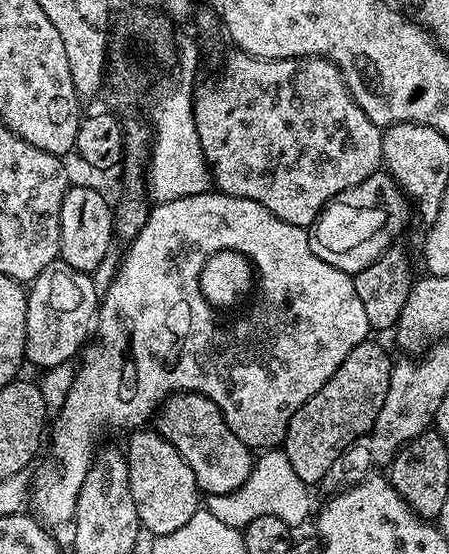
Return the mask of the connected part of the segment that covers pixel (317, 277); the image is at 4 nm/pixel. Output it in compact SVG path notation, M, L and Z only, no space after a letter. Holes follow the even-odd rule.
M209 192L194 196L182 196L178 200L153 205L149 209L148 219L142 232L127 245L125 250L128 251L125 252L124 258L122 254L119 259L116 277L113 278L99 299L98 313L94 323L94 341L83 351L82 357L79 359L79 362L81 361L80 368L78 366L75 371L73 384L69 388L63 406L58 410L60 419L57 420L53 430L51 427L52 463L49 464L48 469L34 478L32 490L34 514L43 525L57 528L56 526L64 526L67 522L69 525L75 519L76 501L80 495L82 484L86 480L86 474L90 472L92 462L96 459L96 451L101 445L100 437L107 430L135 432L147 427L153 421L154 415L160 407L164 405L165 400L172 394L187 392L201 394L214 400L214 404L218 404L218 408L224 414L226 424L234 432L234 436L238 436L238 440L245 442L249 448L257 448L256 446L260 446L259 448L276 448L283 443L284 433L288 431L288 425L294 412L298 412L298 408L302 408L302 404L309 402L320 391L322 384L326 384L326 380L330 380L330 376L334 376L334 372L342 364L342 360L346 360L346 356L350 356L350 352L354 348L358 348L358 344L365 342L370 334L366 308L362 308L362 300L358 300L358 292L354 292L353 275L342 272L338 268L334 268L334 264L326 264L326 260L314 256L312 243L313 239L305 227L286 224L286 220L278 220L278 216L274 216L274 212L262 208L262 204L229 194ZM223 250L233 250L247 256L249 262L252 263L253 271L258 275L254 282L256 306L250 307L245 314L238 315L233 322L220 322L219 316L216 315L219 313L206 300L206 296L202 296L200 291L200 273L206 260L210 260L212 254L217 254Z

